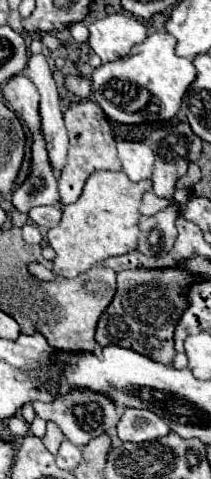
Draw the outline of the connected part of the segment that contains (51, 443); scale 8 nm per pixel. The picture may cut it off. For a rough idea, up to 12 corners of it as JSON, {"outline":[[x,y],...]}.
{"outline":[[48,423],[44,445],[50,453],[58,453],[64,441],[62,431]]}

